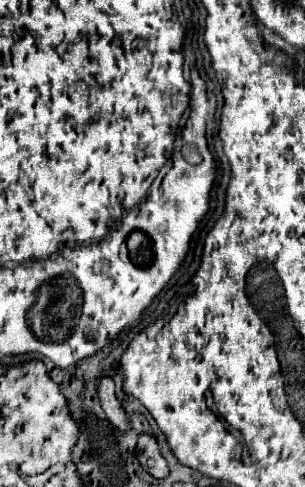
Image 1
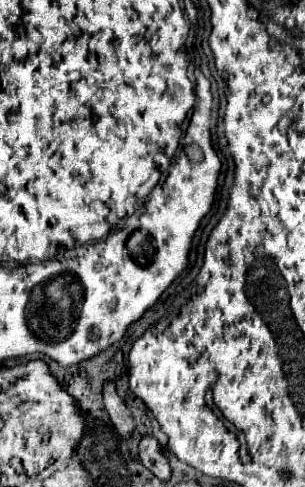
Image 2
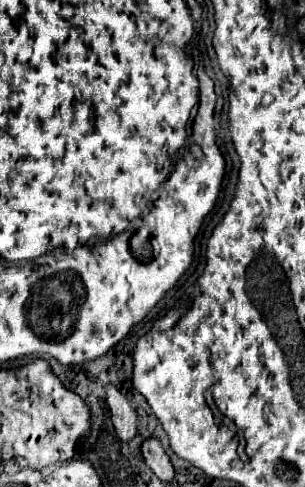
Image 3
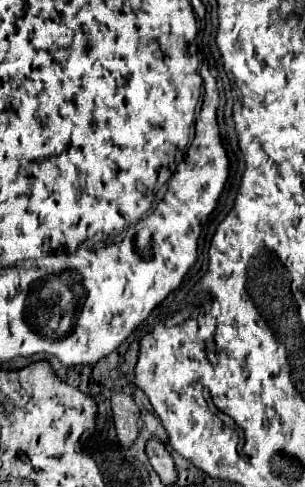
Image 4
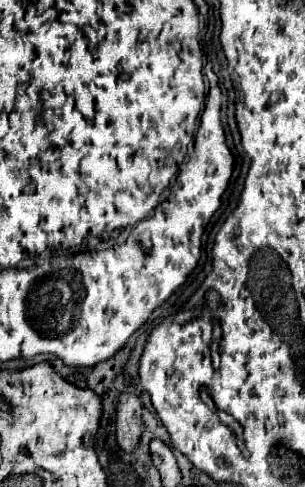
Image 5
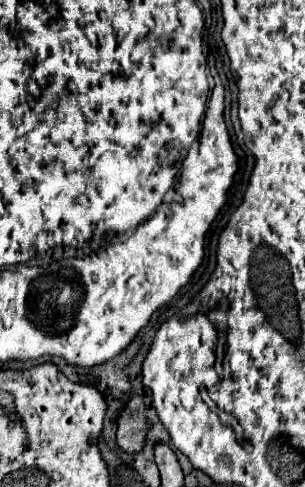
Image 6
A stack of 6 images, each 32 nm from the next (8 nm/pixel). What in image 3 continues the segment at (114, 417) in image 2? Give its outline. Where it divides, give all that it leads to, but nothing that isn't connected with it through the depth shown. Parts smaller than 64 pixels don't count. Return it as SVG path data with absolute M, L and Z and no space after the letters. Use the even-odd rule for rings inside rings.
M106 390L106 408L112 416L112 424L116 428L116 434L122 442L128 442L136 434L136 412L130 406L126 394L118 394L118 390L108 392Z

